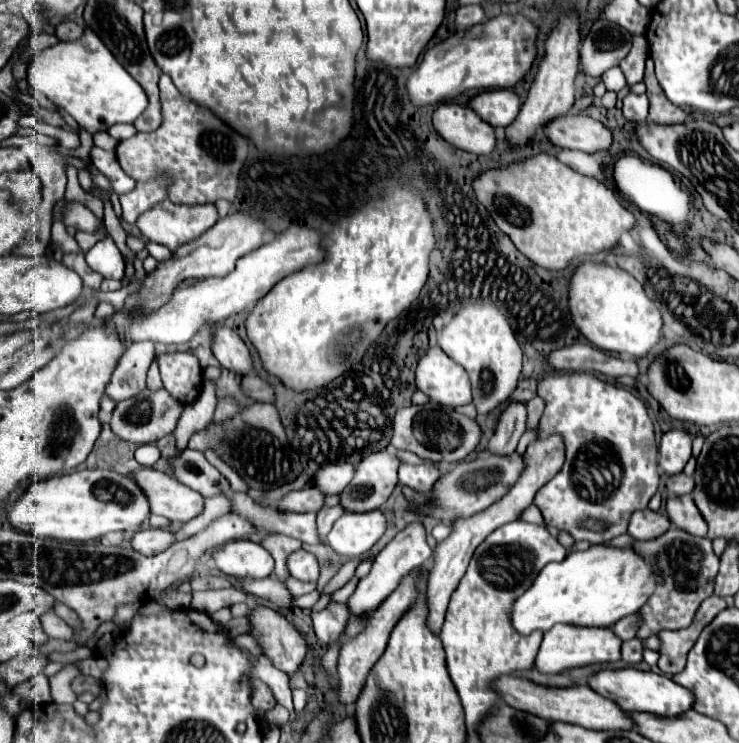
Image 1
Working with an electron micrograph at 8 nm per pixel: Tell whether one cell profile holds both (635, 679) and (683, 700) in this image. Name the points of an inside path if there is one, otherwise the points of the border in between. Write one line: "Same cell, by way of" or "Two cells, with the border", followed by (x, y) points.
Same cell, by way of (667, 695), (683, 699)

